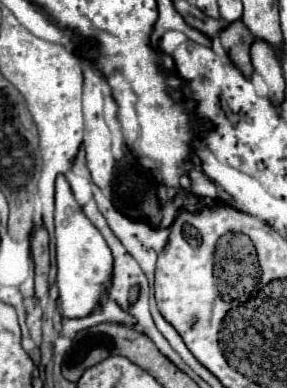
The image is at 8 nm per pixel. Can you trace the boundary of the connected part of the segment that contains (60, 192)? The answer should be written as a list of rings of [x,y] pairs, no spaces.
[[[59,174],[55,180],[55,238],[57,238],[57,286],[59,306],[63,316],[81,318],[93,312],[101,298],[101,288],[111,280],[111,250],[107,248],[99,230],[83,216],[69,180]]]

